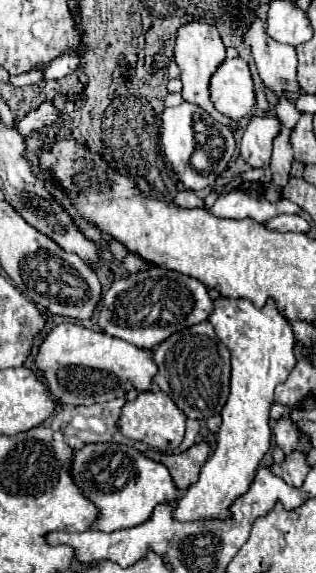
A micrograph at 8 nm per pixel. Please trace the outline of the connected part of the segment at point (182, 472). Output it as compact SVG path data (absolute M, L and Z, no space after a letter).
M204 441L194 443L188 451L178 453L178 455L164 455L160 451L154 451L154 449L144 451L146 457L150 457L150 459L168 467L168 471L172 475L172 481L174 481L174 485L178 487L180 493L184 493L190 485L194 485L198 481L200 467L208 459L208 453L210 453L210 447Z

